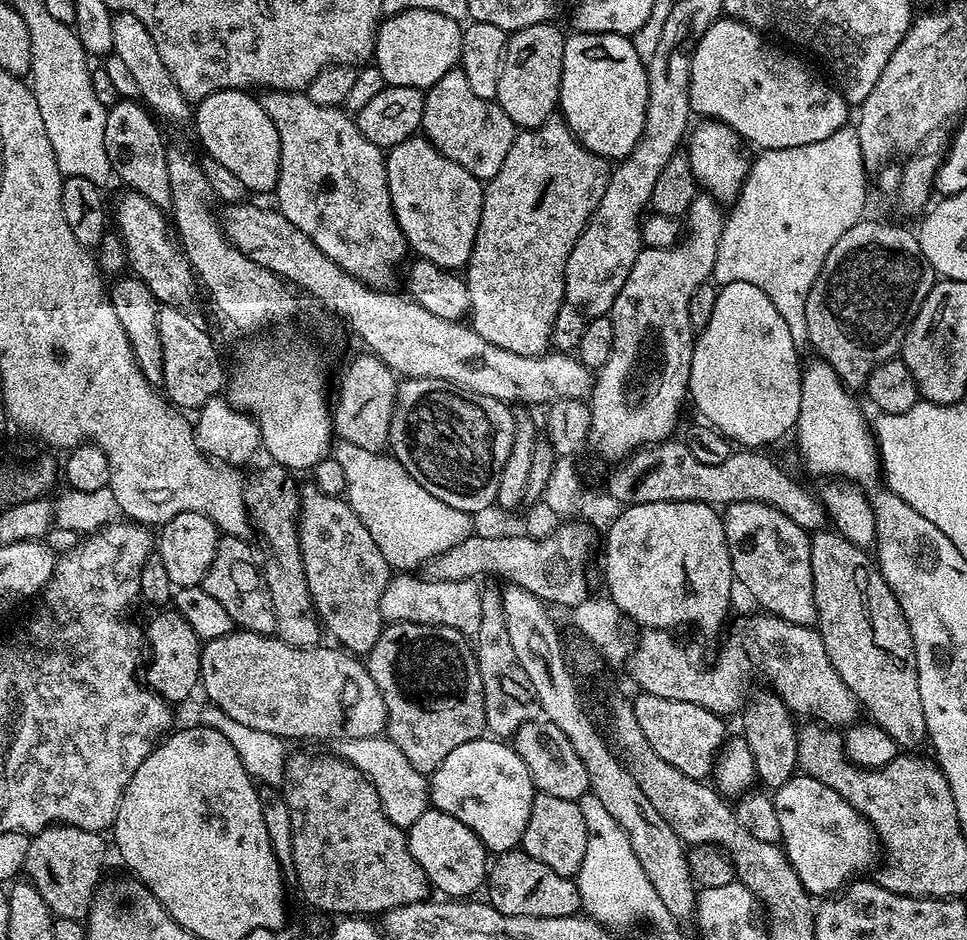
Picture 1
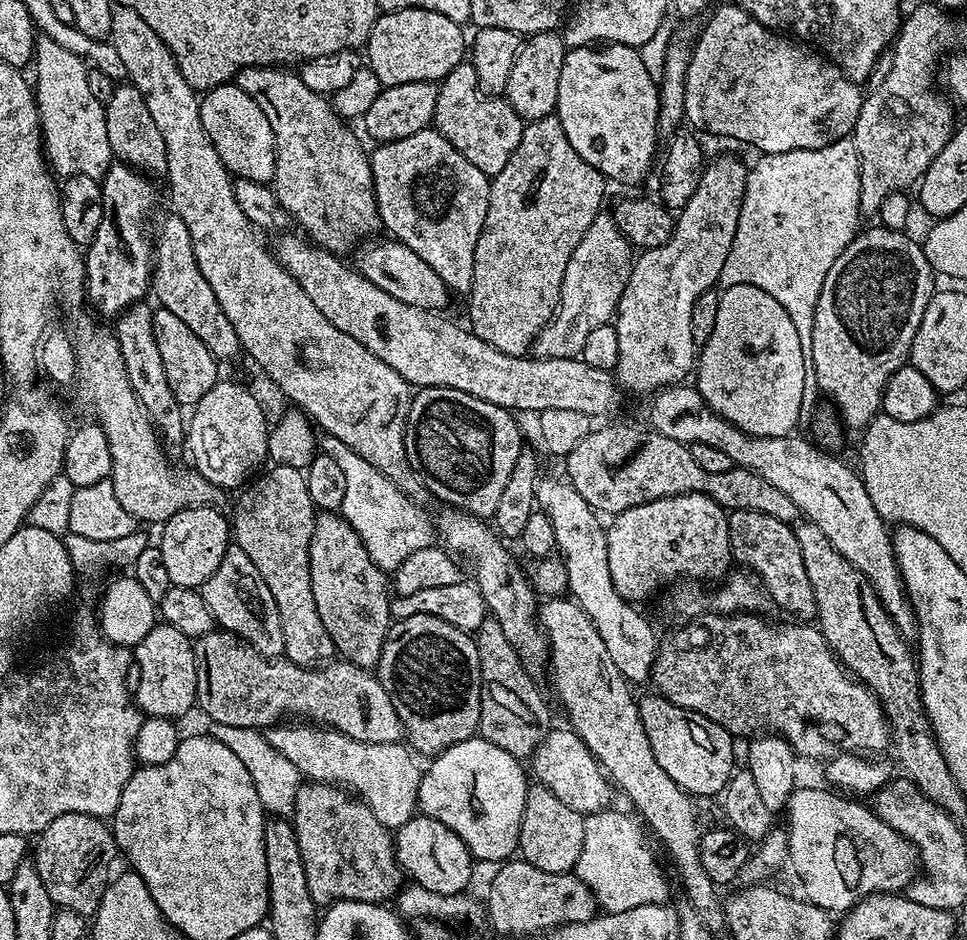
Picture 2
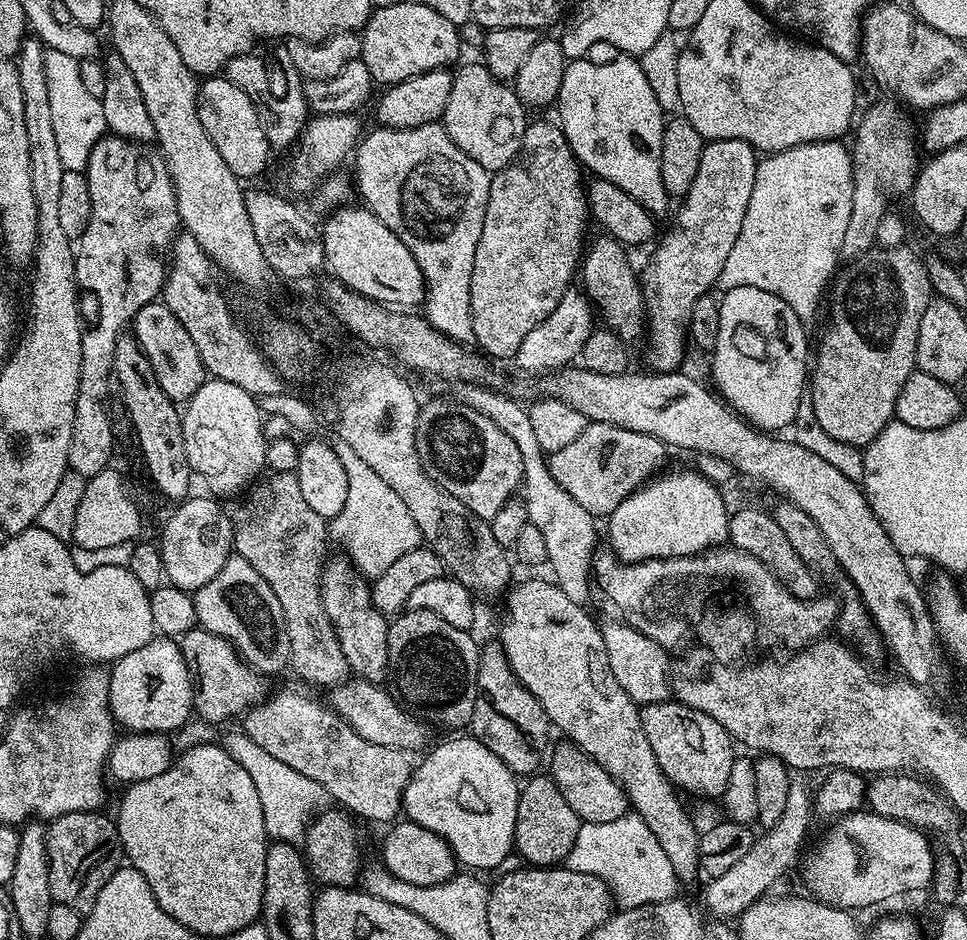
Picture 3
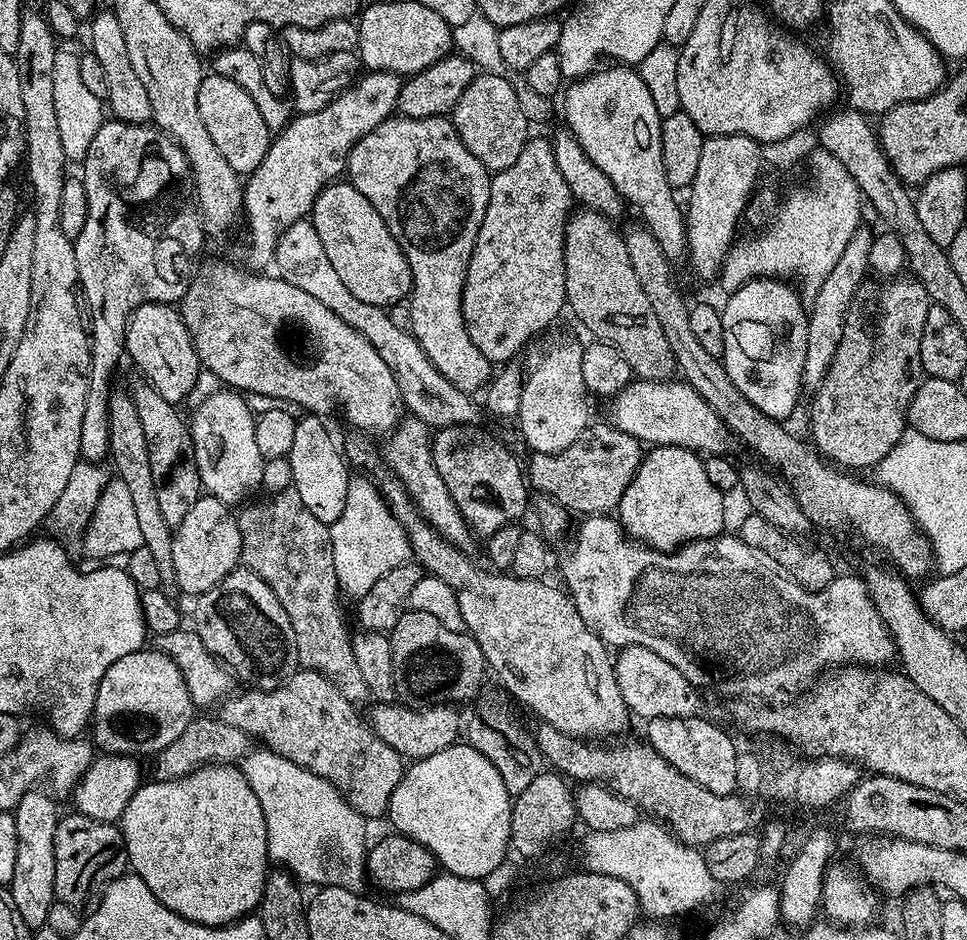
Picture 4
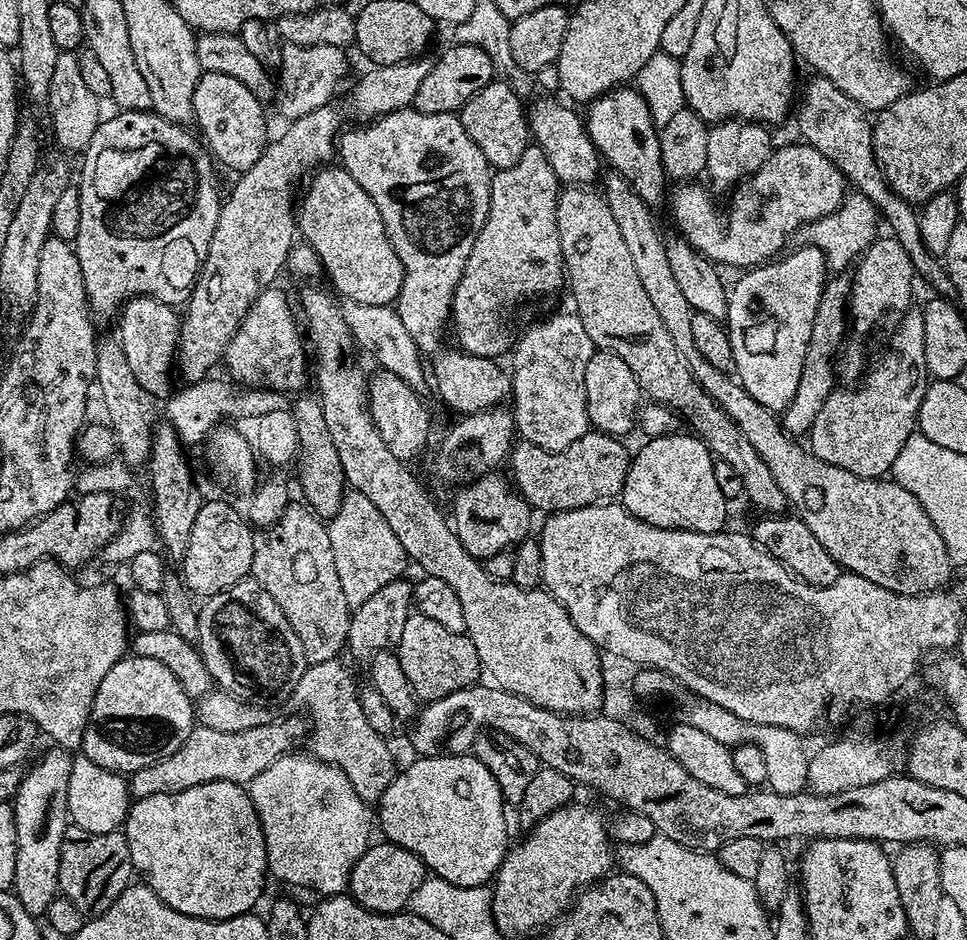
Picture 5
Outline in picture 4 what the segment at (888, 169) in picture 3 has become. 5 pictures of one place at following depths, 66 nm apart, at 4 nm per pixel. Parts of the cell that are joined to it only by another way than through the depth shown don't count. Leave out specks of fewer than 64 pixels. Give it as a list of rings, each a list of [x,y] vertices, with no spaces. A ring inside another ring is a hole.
[[[867,226],[857,228],[846,242],[846,250],[842,250],[842,258],[834,265],[834,270],[826,274],[826,282],[818,286],[818,294],[810,301],[808,314],[808,333],[806,334],[806,362],[802,370],[803,387],[815,390],[820,387],[822,378],[826,378],[826,370],[830,370],[830,362],[838,350],[838,342],[842,342],[842,330],[846,326],[846,314],[850,310],[862,285],[864,275],[869,275],[870,246],[874,232]]]

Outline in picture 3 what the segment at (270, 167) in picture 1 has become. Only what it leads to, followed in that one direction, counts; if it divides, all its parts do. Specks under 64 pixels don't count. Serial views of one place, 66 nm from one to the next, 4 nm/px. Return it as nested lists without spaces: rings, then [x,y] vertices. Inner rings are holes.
[[[220,74],[205,79],[199,90],[198,118],[202,122],[202,130],[210,134],[210,142],[218,146],[218,154],[222,154],[226,166],[230,166],[232,173],[241,178],[258,175],[268,164],[270,145],[266,130],[262,130],[258,110],[254,110],[254,102],[250,102],[250,98],[246,98],[234,82],[225,80]]]

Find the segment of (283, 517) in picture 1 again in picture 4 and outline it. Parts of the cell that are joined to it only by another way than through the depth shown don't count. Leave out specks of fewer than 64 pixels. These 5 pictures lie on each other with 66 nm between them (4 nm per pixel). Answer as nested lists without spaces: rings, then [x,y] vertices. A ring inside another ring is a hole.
[[[285,488],[284,491],[275,493],[271,498],[264,498],[261,504],[249,503],[247,506],[241,507],[238,512],[240,522],[240,533],[242,534],[242,564],[243,567],[249,568],[254,574],[258,574],[258,578],[262,578],[262,582],[266,582],[266,586],[270,586],[270,590],[274,590],[274,598],[278,598],[278,602],[282,602],[282,610],[286,610],[286,618],[290,618],[290,626],[294,626],[294,646],[298,650],[298,658],[300,659],[300,668],[310,672],[320,672],[330,682],[334,682],[334,686],[338,686],[338,690],[345,696],[348,701],[357,706],[363,705],[363,700],[369,699],[368,687],[366,681],[362,679],[362,673],[358,671],[358,662],[354,662],[354,650],[352,649],[352,636],[348,632],[348,624],[344,621],[344,612],[340,609],[340,600],[342,601],[342,593],[340,591],[340,583],[336,577],[334,570],[334,550],[330,542],[330,534],[328,533],[329,525],[318,522],[318,518],[314,518],[314,514],[310,514],[310,510],[306,510],[306,505],[302,503],[302,498],[298,498],[295,488]]]

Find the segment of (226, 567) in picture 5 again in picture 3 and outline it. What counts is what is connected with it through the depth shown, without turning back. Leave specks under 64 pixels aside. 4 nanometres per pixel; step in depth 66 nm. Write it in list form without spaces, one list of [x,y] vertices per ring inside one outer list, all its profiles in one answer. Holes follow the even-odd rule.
[[[189,495],[179,501],[176,508],[168,516],[164,529],[160,532],[158,547],[162,554],[162,562],[166,566],[167,583],[189,594],[195,594],[222,566],[226,566],[228,557],[233,555],[232,518],[219,499],[211,495]]]

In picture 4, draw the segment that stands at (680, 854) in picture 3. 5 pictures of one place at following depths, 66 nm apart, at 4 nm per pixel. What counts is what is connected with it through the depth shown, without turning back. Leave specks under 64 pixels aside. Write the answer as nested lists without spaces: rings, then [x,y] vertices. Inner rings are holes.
[[[384,474],[378,480],[378,487],[394,518],[398,518],[398,522],[406,530],[415,563],[427,575],[442,578],[446,586],[456,591],[465,629],[476,637],[485,665],[490,669],[491,675],[493,672],[500,679],[505,690],[518,703],[525,704],[537,716],[537,721],[554,726],[566,734],[581,738],[619,737],[623,733],[620,731],[630,721],[630,713],[622,698],[622,690],[618,690],[613,657],[608,645],[597,638],[594,630],[586,626],[586,622],[582,622],[582,614],[578,614],[567,591],[563,587],[555,588],[548,584],[547,579],[520,580],[511,574],[497,574],[492,570],[486,572],[468,557],[469,553],[465,549],[442,538],[428,525],[398,477]]]

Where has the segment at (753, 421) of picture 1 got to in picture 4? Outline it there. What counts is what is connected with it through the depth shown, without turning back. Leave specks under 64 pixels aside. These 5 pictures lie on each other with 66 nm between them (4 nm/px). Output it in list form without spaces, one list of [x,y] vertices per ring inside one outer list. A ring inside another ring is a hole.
[[[763,279],[748,281],[737,292],[727,297],[726,331],[728,334],[727,355],[744,356],[748,344],[764,344],[772,340],[772,364],[755,364],[752,360],[736,360],[728,364],[728,377],[762,414],[781,422],[796,408],[802,393],[802,370],[806,362],[806,334],[808,314],[802,307],[802,296],[788,282],[772,282],[767,288]]]

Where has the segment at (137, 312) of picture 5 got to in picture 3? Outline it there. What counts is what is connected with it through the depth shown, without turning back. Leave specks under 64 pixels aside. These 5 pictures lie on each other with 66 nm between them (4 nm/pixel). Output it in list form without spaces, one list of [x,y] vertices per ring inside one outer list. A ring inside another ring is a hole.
[[[153,302],[138,310],[134,321],[134,335],[146,358],[150,358],[150,366],[154,366],[158,386],[166,390],[166,398],[177,402],[189,401],[205,382],[206,373],[202,354],[198,354],[198,346],[194,346],[190,334],[186,334],[186,326],[182,326],[182,322],[178,322],[178,318],[170,314],[163,302]]]

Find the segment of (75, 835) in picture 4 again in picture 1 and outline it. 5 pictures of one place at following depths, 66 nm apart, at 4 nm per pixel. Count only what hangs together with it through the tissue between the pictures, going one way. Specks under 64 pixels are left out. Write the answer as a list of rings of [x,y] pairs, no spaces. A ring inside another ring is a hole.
[[[52,824],[31,837],[24,863],[26,880],[42,894],[53,917],[87,921],[96,888],[105,875],[104,859],[108,848],[110,852],[109,841],[107,844],[104,838],[99,832],[82,830],[73,824]]]

